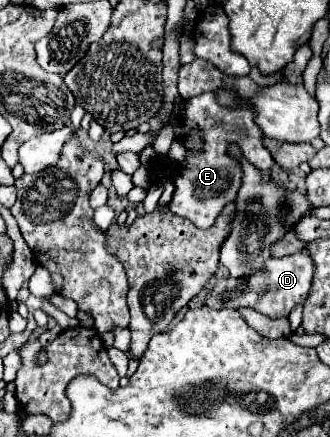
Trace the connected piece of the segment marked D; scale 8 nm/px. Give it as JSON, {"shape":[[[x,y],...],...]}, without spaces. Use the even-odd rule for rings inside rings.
{"shape":[[[308,250],[284,256],[284,258],[270,258],[266,260],[266,268],[262,272],[254,272],[254,276],[242,278],[222,278],[214,284],[214,288],[206,294],[204,306],[208,308],[254,308],[256,312],[268,316],[268,318],[284,318],[292,312],[294,306],[304,304],[306,296],[312,288],[312,276],[314,276],[314,262],[310,260]]]}

